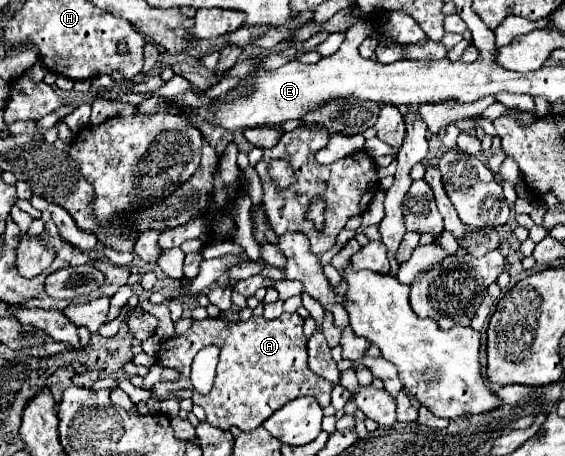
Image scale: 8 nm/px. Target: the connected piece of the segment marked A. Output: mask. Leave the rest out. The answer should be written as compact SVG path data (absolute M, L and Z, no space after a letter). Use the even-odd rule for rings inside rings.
M282 313L274 321L264 317L250 317L248 321L228 321L222 317L194 321L186 335L174 335L160 345L158 365L178 371L180 377L174 383L158 381L152 389L160 399L168 397L168 393L174 395L180 389L190 389L194 393L192 401L206 411L206 421L224 431L230 431L232 427L252 431L282 405L302 395L310 395L320 407L328 407L330 389L334 385L308 369L308 337L302 327L304 319L298 313ZM208 345L216 345L220 349L220 361L212 391L208 395L200 395L190 383L190 365L196 353Z

